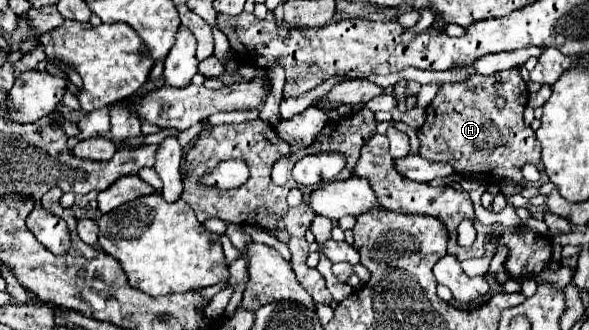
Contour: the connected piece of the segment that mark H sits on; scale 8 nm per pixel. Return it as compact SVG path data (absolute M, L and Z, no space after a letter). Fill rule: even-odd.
M510 68L492 76L472 74L464 82L442 84L432 104L426 108L426 122L418 130L420 156L434 162L448 162L454 172L484 184L498 184L502 178L524 184L528 180L522 176L522 166L530 162L540 170L540 180L534 182L534 186L542 186L548 178L534 130L528 128L522 118L526 104L528 88L520 76L520 68ZM497 80L500 88L492 86ZM499 96L508 98L504 110L496 110L495 99Z

